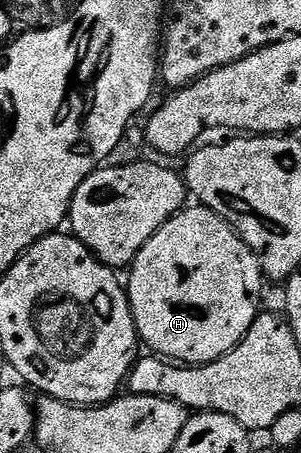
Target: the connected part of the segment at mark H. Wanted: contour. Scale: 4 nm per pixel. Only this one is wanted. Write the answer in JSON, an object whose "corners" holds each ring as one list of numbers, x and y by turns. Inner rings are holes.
{"corners":[[203,206,185,207,176,216,171,216,161,228,142,246,142,250,137,252,135,260,130,265,130,271,126,276,126,291,128,294,128,305,132,308,132,317,136,323,136,335,141,341,149,344,151,351,161,358,167,358,172,362,182,364,209,364,218,358,225,356,234,346,242,342,242,338,250,330,250,326,256,321,258,313,262,308,262,293,266,287,266,277,260,271,260,263,255,254,248,249,246,242,242,239,225,220,210,209]]}

